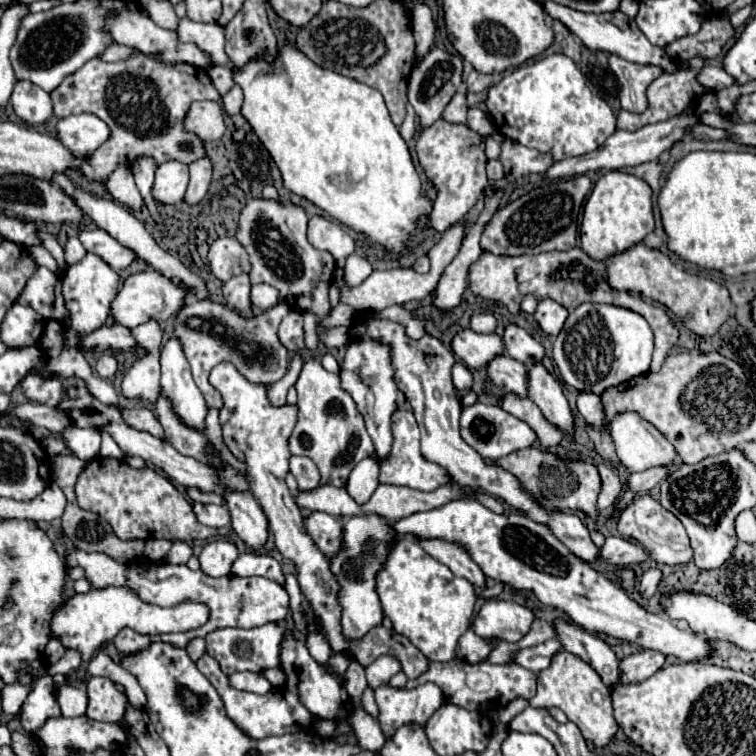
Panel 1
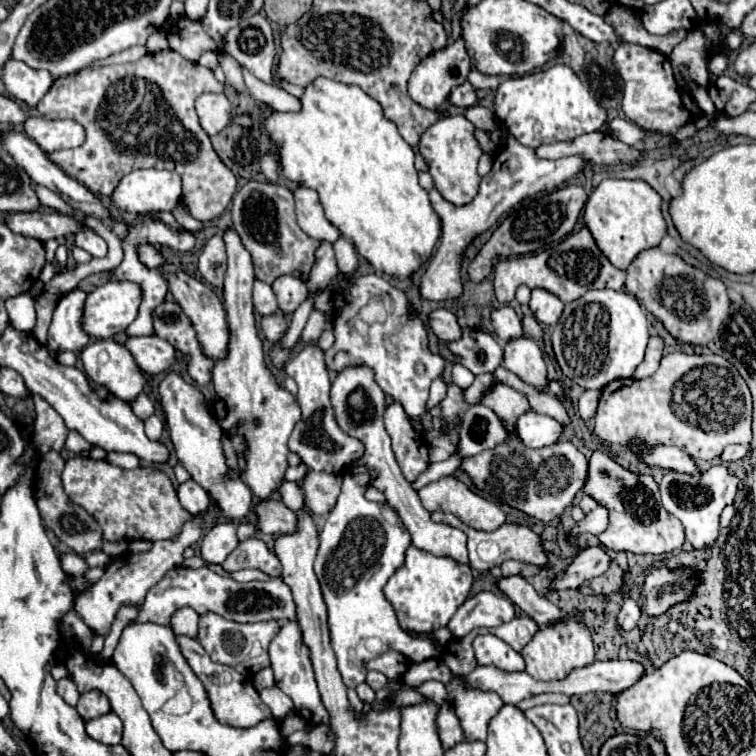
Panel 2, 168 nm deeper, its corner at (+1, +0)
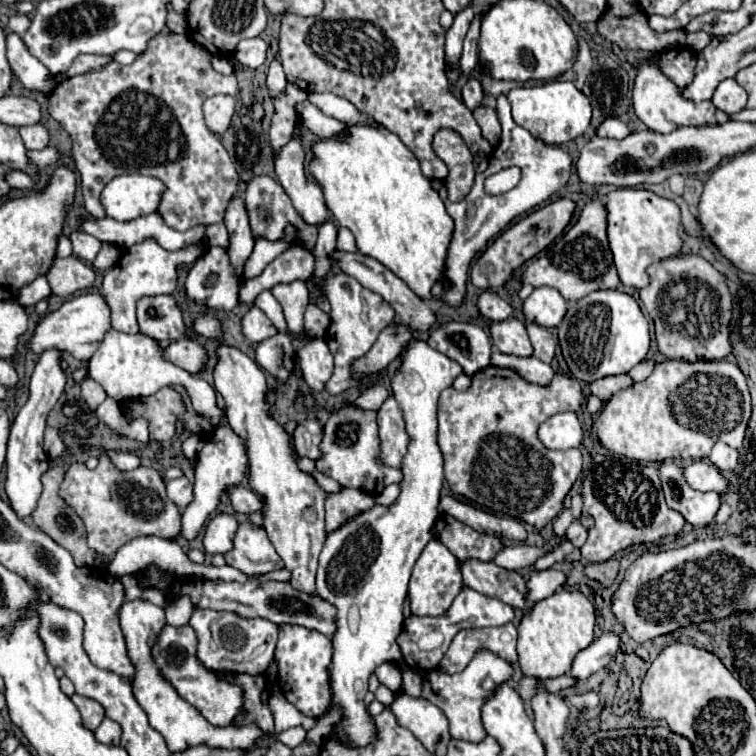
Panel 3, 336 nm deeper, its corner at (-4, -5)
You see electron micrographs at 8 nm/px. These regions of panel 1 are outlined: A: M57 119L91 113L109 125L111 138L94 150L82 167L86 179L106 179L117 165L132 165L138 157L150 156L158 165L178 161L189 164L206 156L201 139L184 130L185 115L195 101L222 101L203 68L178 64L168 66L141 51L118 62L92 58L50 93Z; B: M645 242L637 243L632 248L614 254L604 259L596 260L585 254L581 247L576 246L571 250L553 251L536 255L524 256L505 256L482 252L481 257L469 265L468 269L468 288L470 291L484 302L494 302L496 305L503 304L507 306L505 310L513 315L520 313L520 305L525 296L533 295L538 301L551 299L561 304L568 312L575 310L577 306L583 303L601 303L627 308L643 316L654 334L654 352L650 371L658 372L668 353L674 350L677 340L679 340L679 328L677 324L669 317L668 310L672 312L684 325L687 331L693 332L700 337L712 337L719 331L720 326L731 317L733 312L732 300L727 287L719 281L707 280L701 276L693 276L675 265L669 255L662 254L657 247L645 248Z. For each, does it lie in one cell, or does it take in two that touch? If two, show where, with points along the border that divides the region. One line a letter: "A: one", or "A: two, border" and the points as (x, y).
A: one
B: two, border (604, 261), (605, 280), (610, 286), (617, 290), (625, 290), (646, 297), (668, 309)

